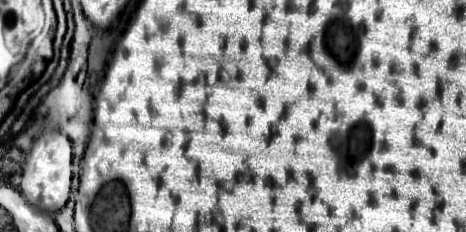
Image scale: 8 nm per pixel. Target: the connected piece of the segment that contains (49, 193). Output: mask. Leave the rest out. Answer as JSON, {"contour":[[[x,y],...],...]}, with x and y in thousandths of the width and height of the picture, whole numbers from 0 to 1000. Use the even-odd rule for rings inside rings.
{"contour":[[[97,569],[75,612],[67,655],[58,664],[58,698],[49,716],[49,759],[41,819],[49,828],[54,862],[92,905],[92,914],[122,914],[131,905],[152,828],[152,759],[157,759],[157,681],[152,681],[152,612],[131,569]]]}

